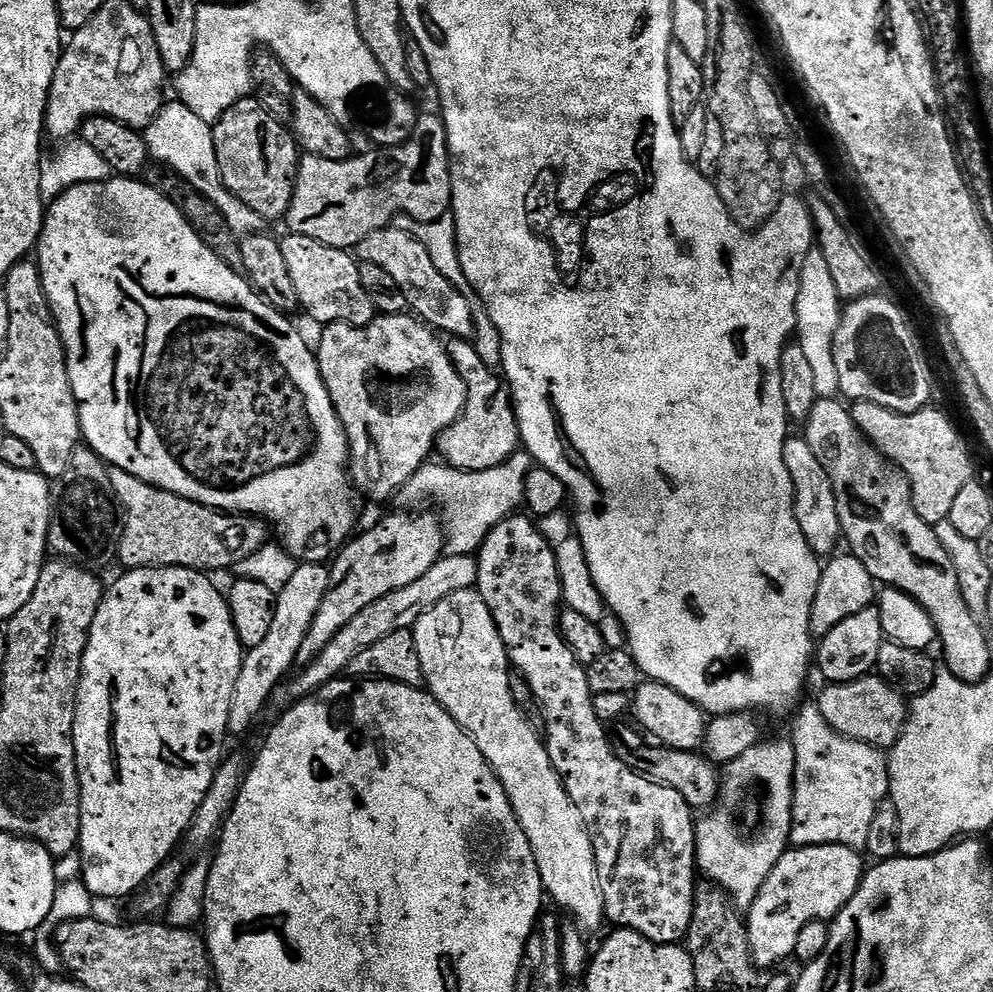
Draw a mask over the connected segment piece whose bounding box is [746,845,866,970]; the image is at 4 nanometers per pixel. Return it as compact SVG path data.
M844 845L792 846L778 858L778 866L746 912L749 948L758 969L772 968L791 957L802 926L815 920L831 921L847 906L866 871L863 859L859 851Z

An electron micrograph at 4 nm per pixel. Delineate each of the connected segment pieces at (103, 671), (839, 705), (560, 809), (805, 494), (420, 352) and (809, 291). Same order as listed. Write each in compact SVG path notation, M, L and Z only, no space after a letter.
M153 566L150 568L133 568L123 573L125 576L120 576L111 585L107 585L104 593L104 598L98 606L98 614L94 618L94 622L90 626L90 634L86 642L86 650L84 651L84 667L80 674L80 689L76 695L76 717L74 718L74 730L72 731L72 741L74 742L74 750L76 751L76 769L80 775L80 842L78 845L78 856L81 856L84 861L81 862L80 868L84 871L82 874L82 881L89 889L93 897L99 898L101 896L104 900L116 900L119 896L128 896L139 893L141 889L147 885L151 880L153 874L166 863L166 861L173 855L172 852L176 848L176 843L179 840L185 839L186 833L192 826L192 819L198 810L198 806L202 806L202 798L206 798L206 790L210 790L210 786L214 782L214 774L220 769L221 764L226 759L226 751L224 752L224 743L230 740L230 733L228 731L228 723L230 722L230 708L232 706L232 699L234 698L234 690L238 682L238 674L244 665L244 658L246 649L240 643L236 627L232 621L232 611L228 605L225 593L219 592L218 589L212 585L213 577L211 575L197 572L194 568L161 568Z
M869 674L849 684L828 684L825 689L818 707L826 722L836 732L860 743L872 744L878 749L891 749L904 730L904 721L908 719L910 708L905 697L887 680Z
M458 590L419 613L410 630L418 646L418 662L422 662L427 691L464 727L495 770L534 850L545 893L566 911L573 912L580 919L581 929L598 927L602 921L602 900L598 895L600 875L592 834L564 788L564 780L551 764L541 733L532 729L516 705L508 651L486 602L479 591Z
M790 438L784 443L784 465L792 479L796 517L806 542L817 557L831 557L837 551L836 543L841 543L842 540L840 508L836 505L836 491L832 488L831 478L825 474L824 467L804 438Z
M401 314L398 316L377 315L376 319L371 320L369 324L357 326L347 322L338 324L329 324L323 329L320 336L320 348L315 349L316 361L320 364L320 373L326 382L326 390L336 407L336 413L340 416L340 421L344 423L344 433L348 435L348 450L351 463L360 471L360 484L376 500L384 500L387 496L392 496L401 491L404 485L419 468L429 463L428 456L437 447L441 434L447 430L456 419L464 413L466 406L466 386L464 379L458 374L458 370L452 364L448 357L448 349L442 343L441 337L423 320L412 314Z
M814 246L810 254L806 254L806 263L800 271L800 285L798 286L798 302L796 303L796 330L795 335L800 336L800 352L808 363L807 375L812 382L812 391L820 398L836 398L840 396L840 383L838 382L838 366L834 366L834 338L842 319L842 301L838 288L834 286L834 278L830 274L830 266L826 262L826 254L819 246Z

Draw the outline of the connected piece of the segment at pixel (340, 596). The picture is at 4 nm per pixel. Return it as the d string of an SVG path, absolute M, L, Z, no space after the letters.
M408 511L412 512L396 512L393 516L386 517L381 524L366 529L360 537L357 535L355 538L349 539L335 559L331 561L328 589L322 598L322 606L318 608L318 614L314 616L314 622L306 634L306 638L302 638L302 646L296 655L297 665L311 664L318 658L318 654L322 654L322 650L326 650L326 646L332 641L334 634L338 634L338 630L342 630L342 626L346 626L346 622L350 622L350 618L358 618L358 614L362 614L362 610L366 610L366 606L378 602L378 598L386 598L386 594L390 594L394 590L402 590L402 586L410 586L410 582L418 582L418 578L422 578L422 574L426 574L426 570L430 570L430 566L434 566L434 562L445 555L446 533L439 515L435 511Z

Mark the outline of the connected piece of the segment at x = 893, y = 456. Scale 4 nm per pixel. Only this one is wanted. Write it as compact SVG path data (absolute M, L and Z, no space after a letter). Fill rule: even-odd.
M865 400L853 403L850 411L856 425L877 450L908 477L916 513L933 526L947 520L954 498L958 498L962 486L974 479L968 444L956 433L951 418L935 406L926 407L921 412L895 412Z

